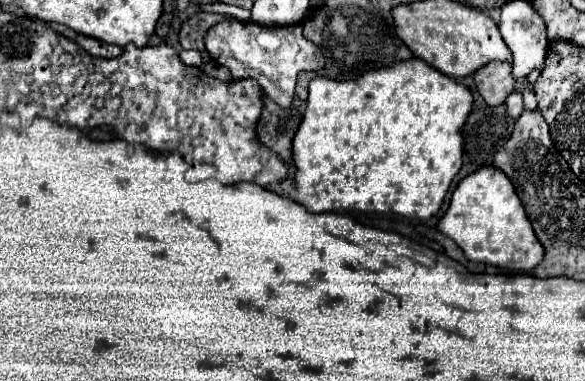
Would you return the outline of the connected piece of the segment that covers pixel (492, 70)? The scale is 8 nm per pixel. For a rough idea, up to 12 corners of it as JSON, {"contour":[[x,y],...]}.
{"contour":[[492,61],[474,73],[486,105],[514,91],[510,65]]}

